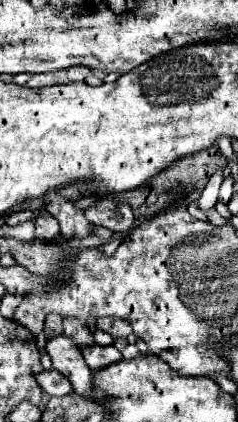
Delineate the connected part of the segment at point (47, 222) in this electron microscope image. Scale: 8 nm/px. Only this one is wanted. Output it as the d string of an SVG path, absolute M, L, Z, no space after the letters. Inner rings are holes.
M38 213L36 219L34 219L34 223L36 223L36 231L34 231L36 239L46 241L46 239L52 239L54 235L60 233L58 221L52 215L48 215L48 213Z

